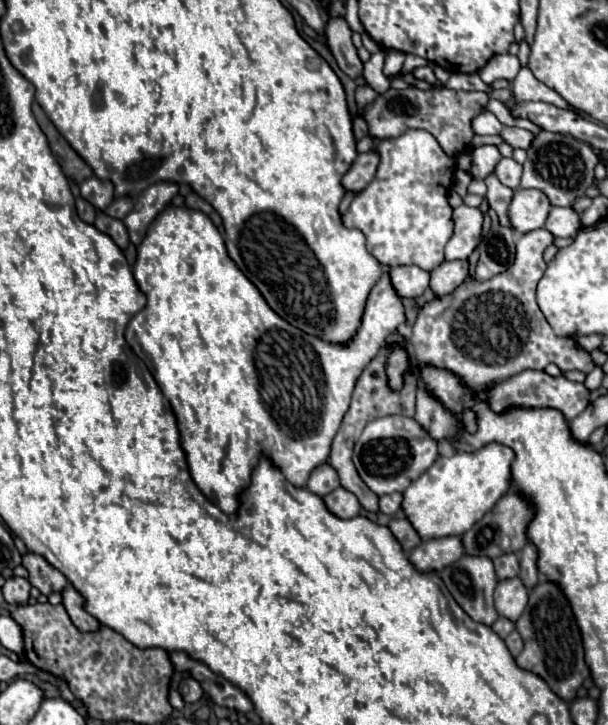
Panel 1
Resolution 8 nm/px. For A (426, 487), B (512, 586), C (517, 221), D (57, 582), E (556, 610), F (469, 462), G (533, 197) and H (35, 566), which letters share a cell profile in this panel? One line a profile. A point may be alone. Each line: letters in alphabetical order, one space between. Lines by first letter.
A F
B
C G
D H
E

